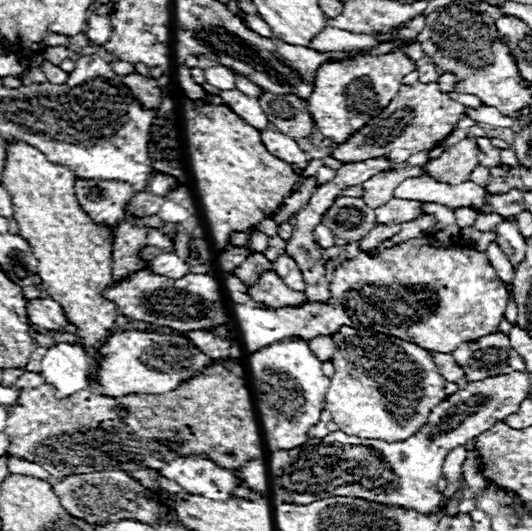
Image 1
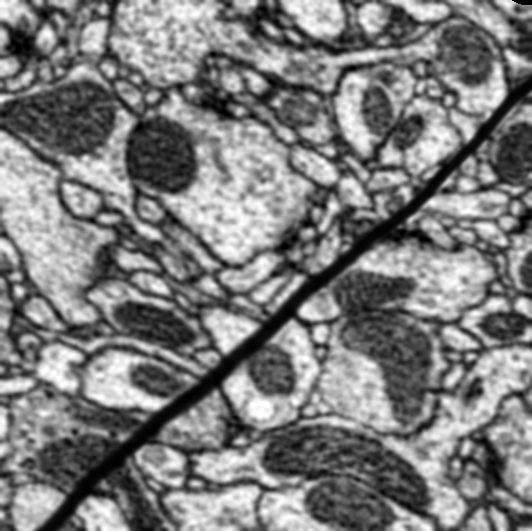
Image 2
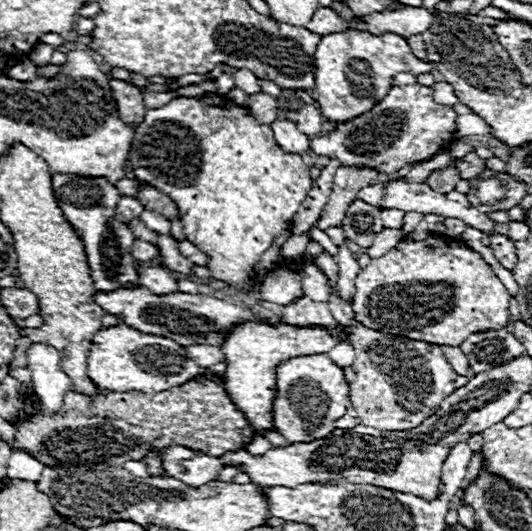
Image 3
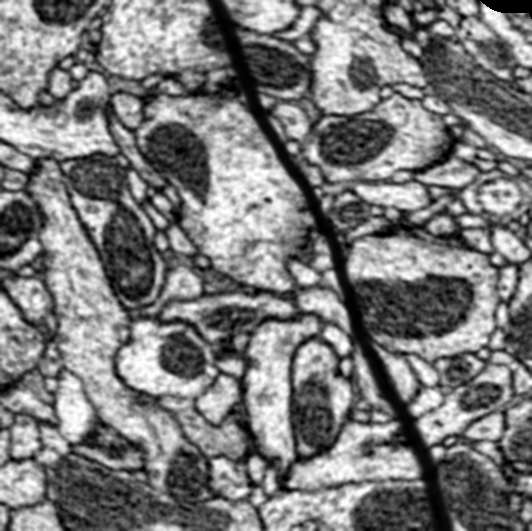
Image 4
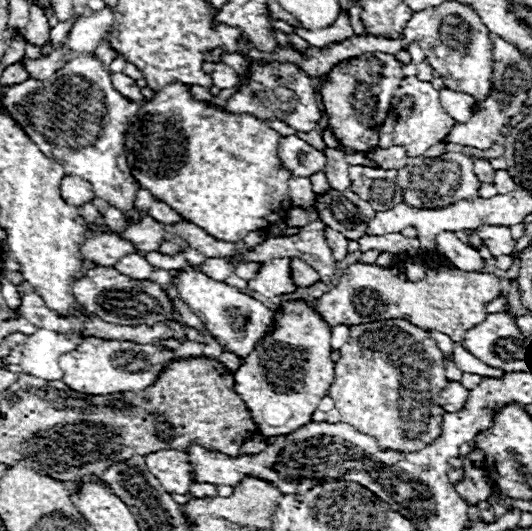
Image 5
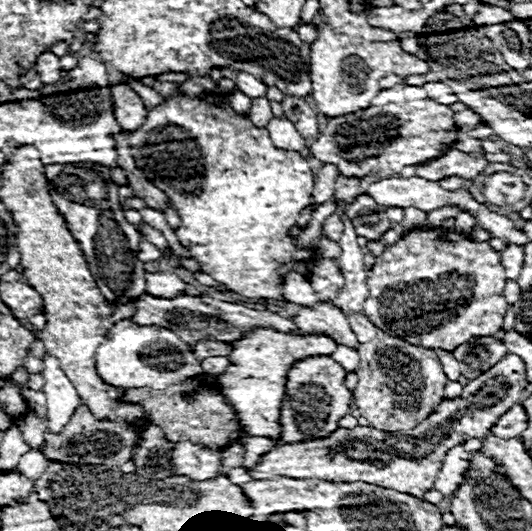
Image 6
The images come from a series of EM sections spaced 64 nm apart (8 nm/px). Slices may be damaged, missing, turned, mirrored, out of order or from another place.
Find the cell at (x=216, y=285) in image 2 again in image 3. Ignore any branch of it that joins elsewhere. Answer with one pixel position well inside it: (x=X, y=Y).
(x=176, y=262)

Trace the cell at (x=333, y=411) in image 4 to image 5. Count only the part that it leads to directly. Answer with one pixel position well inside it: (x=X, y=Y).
(x=286, y=379)

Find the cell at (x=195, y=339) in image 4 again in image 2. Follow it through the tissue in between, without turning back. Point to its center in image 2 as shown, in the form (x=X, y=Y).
(x=122, y=379)

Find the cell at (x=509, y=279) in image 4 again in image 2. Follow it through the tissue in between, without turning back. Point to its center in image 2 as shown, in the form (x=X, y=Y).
(x=487, y=230)

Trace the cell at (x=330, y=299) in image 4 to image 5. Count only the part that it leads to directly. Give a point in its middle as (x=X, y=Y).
(x=274, y=280)

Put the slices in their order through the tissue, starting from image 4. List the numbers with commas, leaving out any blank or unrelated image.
4, 6, 3, 1, 2, 5

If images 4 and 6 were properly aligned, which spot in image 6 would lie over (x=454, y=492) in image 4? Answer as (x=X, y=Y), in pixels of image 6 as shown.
(x=475, y=494)

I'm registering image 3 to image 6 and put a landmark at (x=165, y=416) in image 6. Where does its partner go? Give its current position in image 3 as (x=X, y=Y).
(x=167, y=419)

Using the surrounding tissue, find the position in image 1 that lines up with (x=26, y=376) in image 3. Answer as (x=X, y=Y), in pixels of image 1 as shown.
(x=43, y=383)

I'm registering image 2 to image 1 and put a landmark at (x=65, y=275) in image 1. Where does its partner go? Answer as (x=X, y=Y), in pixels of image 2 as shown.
(x=51, y=273)

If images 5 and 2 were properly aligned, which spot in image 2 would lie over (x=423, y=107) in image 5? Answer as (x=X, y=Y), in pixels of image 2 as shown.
(x=432, y=123)

